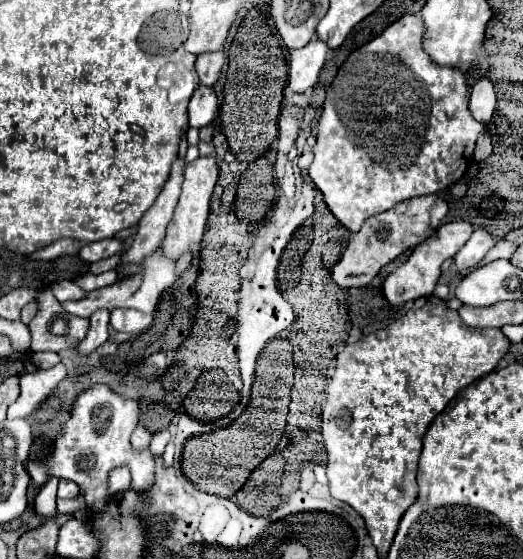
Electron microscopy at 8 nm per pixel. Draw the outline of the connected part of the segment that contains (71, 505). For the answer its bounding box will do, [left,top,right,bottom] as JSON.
[56,495,84,515]

